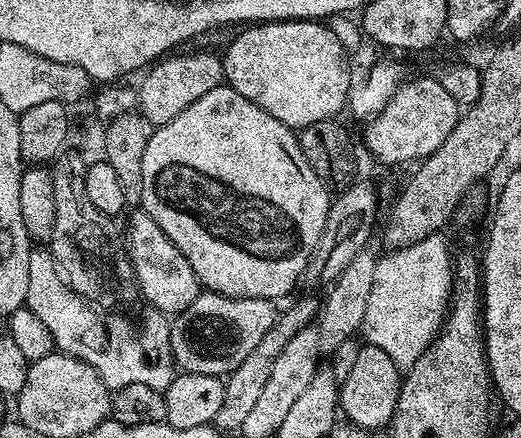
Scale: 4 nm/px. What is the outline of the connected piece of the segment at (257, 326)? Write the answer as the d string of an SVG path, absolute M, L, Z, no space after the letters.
M211 291L201 292L199 297L186 307L186 311L175 314L170 321L170 343L172 344L172 360L185 373L201 373L223 378L234 371L254 347L258 347L258 339L270 331L270 327L278 316L273 302L266 297L227 297Z

